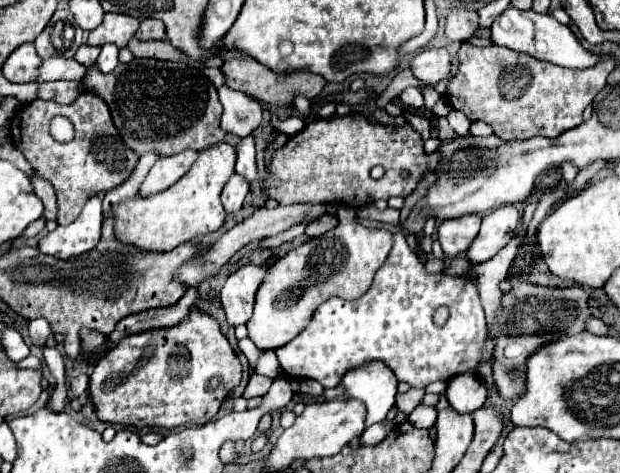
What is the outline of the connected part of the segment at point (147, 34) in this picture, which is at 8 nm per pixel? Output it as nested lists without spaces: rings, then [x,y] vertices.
[[[146,18],[140,24],[140,28],[136,32],[136,38],[138,40],[162,40],[162,38],[166,38],[164,36],[164,22],[154,20],[154,18]]]

